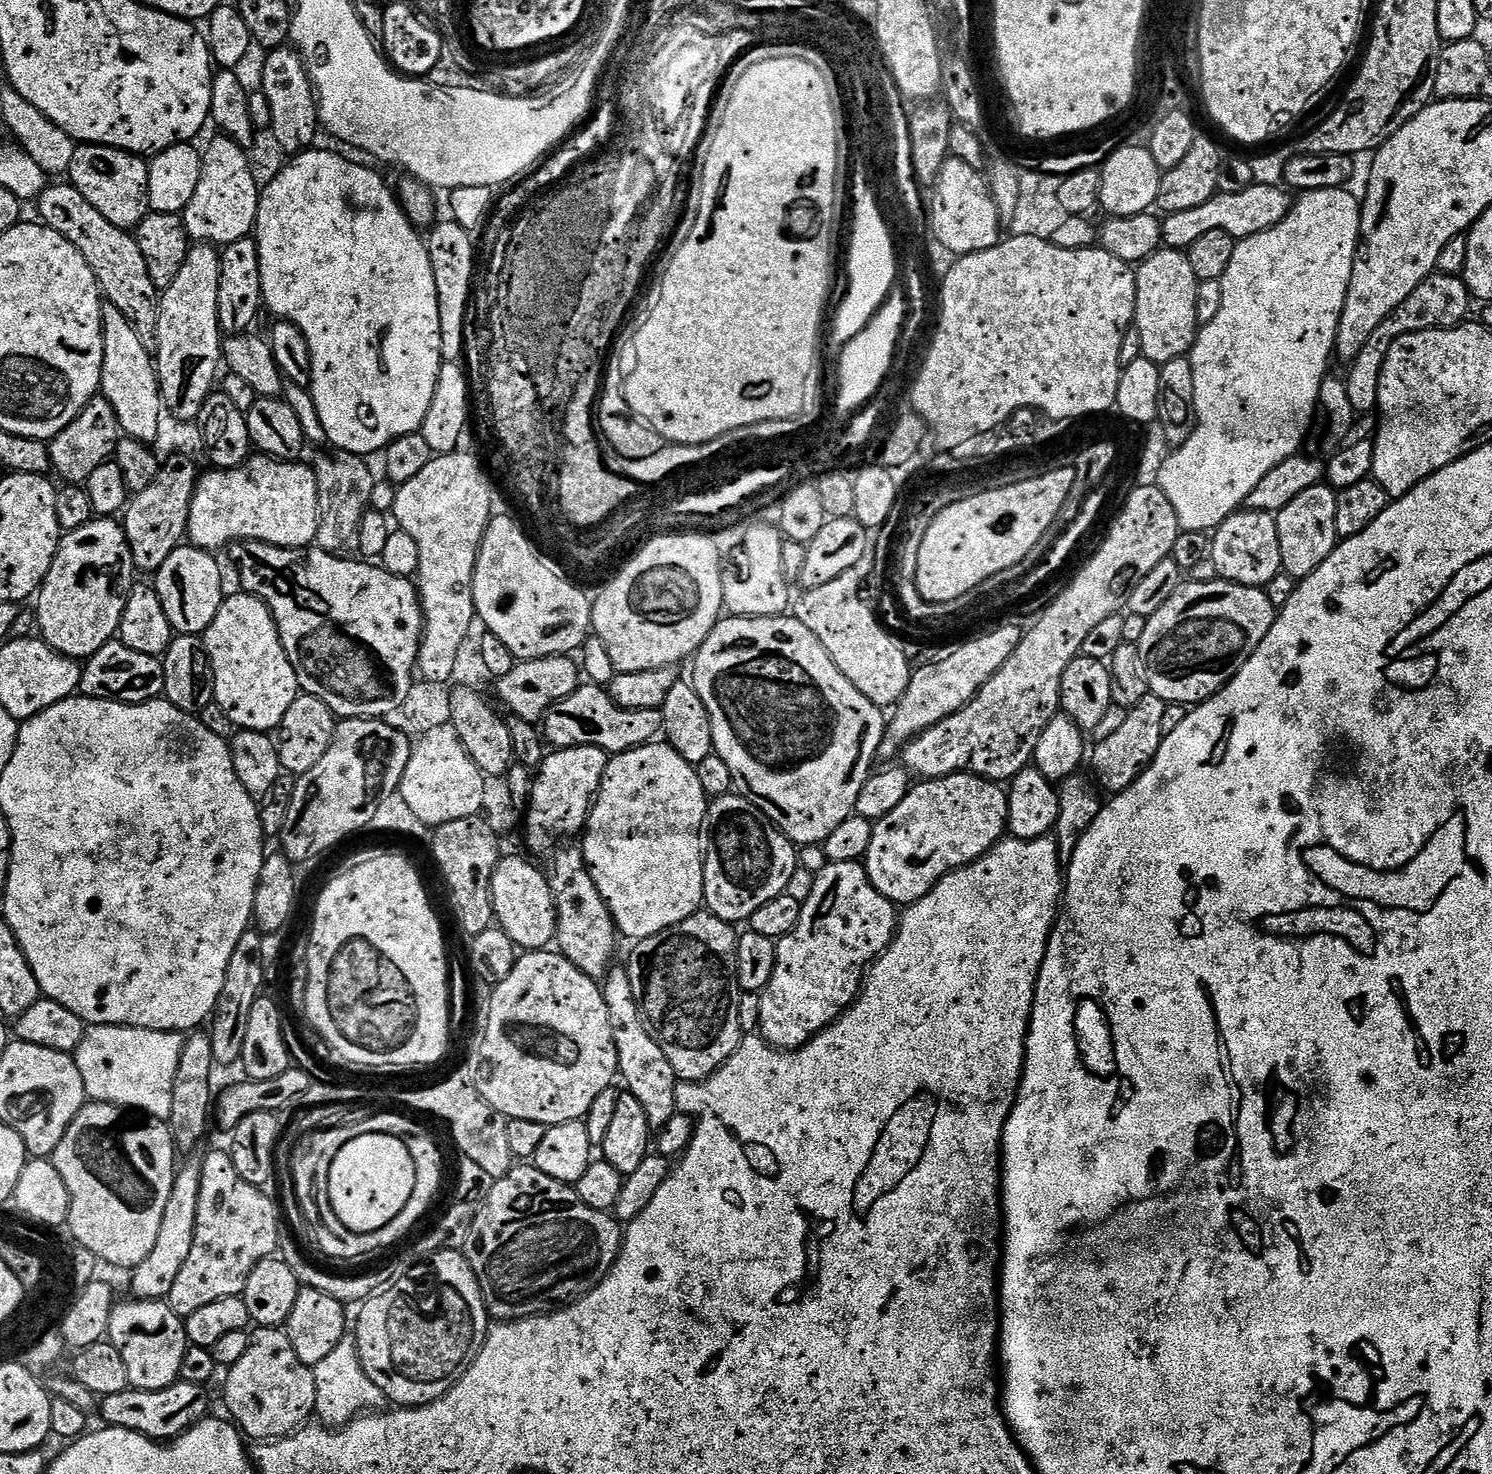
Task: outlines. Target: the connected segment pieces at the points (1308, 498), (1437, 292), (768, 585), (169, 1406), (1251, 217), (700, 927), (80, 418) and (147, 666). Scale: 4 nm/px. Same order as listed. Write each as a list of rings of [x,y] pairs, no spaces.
[[[1327,483],[1310,486],[1303,494],[1298,494],[1290,506],[1275,513],[1278,526],[1278,550],[1282,550],[1282,572],[1296,582],[1305,580],[1335,550],[1338,537],[1334,530],[1334,506],[1336,492]]]
[[[1439,274],[1427,276],[1418,286],[1418,290],[1414,290],[1414,294],[1410,294],[1410,298],[1402,302],[1400,309],[1397,312],[1391,312],[1382,322],[1382,326],[1378,326],[1378,330],[1370,334],[1366,346],[1358,350],[1358,358],[1350,361],[1349,368],[1352,369],[1349,370],[1348,376],[1346,375],[1344,385],[1346,394],[1350,396],[1353,413],[1368,414],[1377,407],[1376,398],[1383,360],[1388,357],[1390,346],[1399,336],[1407,332],[1421,332],[1431,328],[1454,328],[1458,324],[1465,323],[1467,316],[1464,315],[1468,312],[1468,300],[1470,301],[1470,293],[1460,276]]]
[[[755,524],[744,536],[744,573],[724,581],[724,612],[734,616],[782,616],[790,608],[790,582],[782,574],[785,537],[779,527]]]
[[[184,1380],[166,1386],[166,1390],[138,1390],[130,1386],[122,1394],[103,1397],[98,1404],[98,1416],[107,1427],[134,1430],[157,1442],[171,1442],[209,1415],[204,1391],[205,1385]]]
[[[1257,182],[1246,190],[1238,190],[1238,194],[1222,192],[1212,196],[1210,202],[1202,202],[1202,206],[1194,206],[1194,210],[1167,213],[1160,225],[1163,247],[1187,250],[1197,238],[1206,234],[1206,230],[1226,230],[1226,234],[1235,236],[1237,241],[1262,234],[1262,230],[1270,230],[1270,226],[1276,226],[1282,218],[1286,218],[1294,203],[1293,197],[1288,197],[1289,193],[1277,184]]]
[[[701,910],[678,922],[678,926],[631,945],[626,967],[640,1016],[650,1038],[662,1046],[662,1054],[670,1058],[670,1066],[681,1081],[702,1082],[713,1076],[740,1045],[737,939],[733,925],[713,912]]]
[[[102,394],[93,396],[92,401],[48,444],[52,472],[60,475],[65,485],[87,485],[90,474],[94,474],[98,466],[113,459],[121,437],[118,414],[114,414],[114,406],[110,406],[110,402]]]
[[[113,642],[88,657],[80,674],[79,691],[99,700],[144,704],[147,700],[163,697],[164,666],[155,656],[138,654],[138,650],[130,650],[130,646]]]

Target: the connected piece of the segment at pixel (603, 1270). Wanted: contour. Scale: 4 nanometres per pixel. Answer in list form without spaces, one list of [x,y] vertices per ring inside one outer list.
[[[520,1162],[493,1183],[484,1205],[476,1209],[462,1243],[464,1256],[478,1278],[489,1317],[496,1322],[507,1322],[575,1304],[600,1285],[620,1253],[622,1228],[615,1215],[586,1206],[573,1185],[542,1174],[531,1163]]]

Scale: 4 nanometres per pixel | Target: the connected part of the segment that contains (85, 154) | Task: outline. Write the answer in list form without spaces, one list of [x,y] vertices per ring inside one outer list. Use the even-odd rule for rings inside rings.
[[[80,144],[74,150],[74,162],[70,162],[67,179],[114,226],[125,230],[134,230],[149,214],[148,187],[150,174],[149,161],[143,155],[124,152],[120,148],[111,148],[105,144]]]

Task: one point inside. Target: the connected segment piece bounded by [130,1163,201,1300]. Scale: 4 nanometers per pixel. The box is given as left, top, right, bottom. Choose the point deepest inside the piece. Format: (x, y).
(151, 1280)

